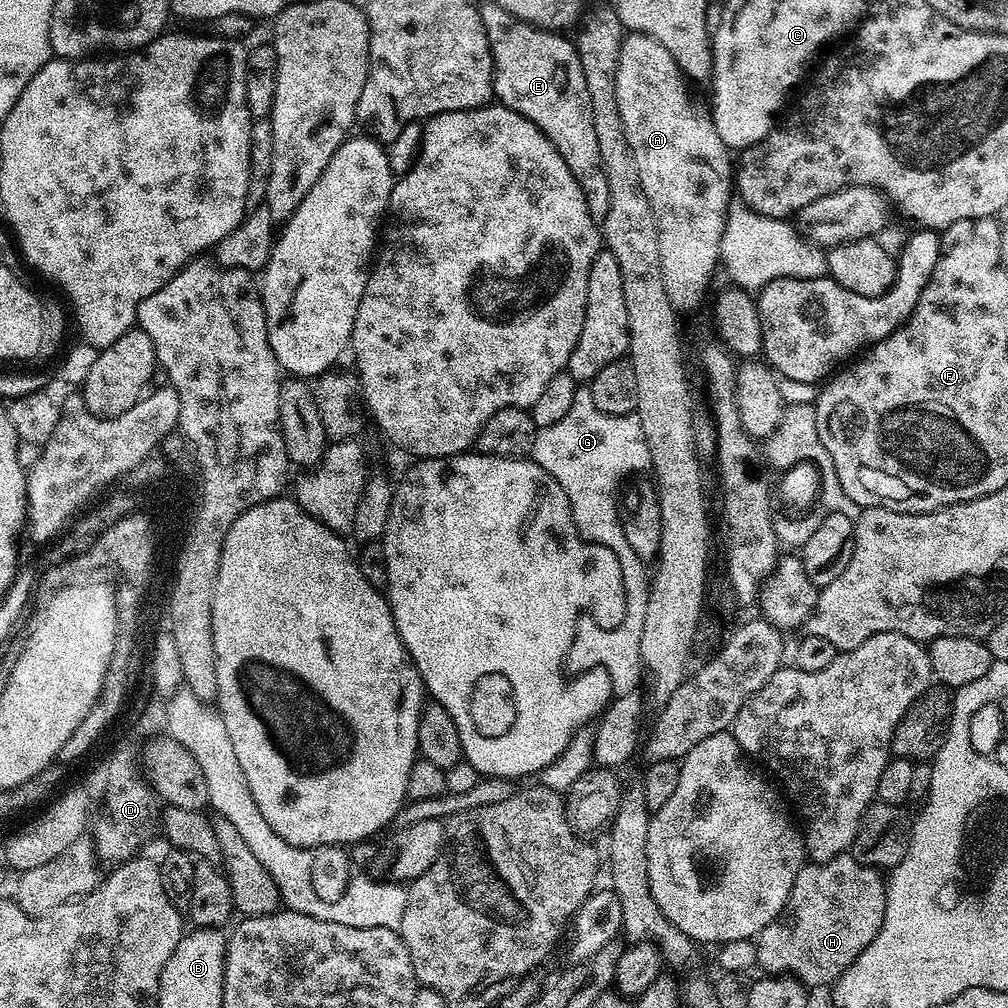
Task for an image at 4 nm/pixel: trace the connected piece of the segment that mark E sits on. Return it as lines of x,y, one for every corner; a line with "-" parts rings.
494,2
481,7
479,14
492,51
495,99
534,122
534,126
550,138
558,154
562,154
562,162
570,166
570,174
574,174
578,186
582,186
590,214
597,222
603,222
610,210
610,186
598,154
586,74
582,74
582,62
575,43
567,35
543,32
532,24
514,19

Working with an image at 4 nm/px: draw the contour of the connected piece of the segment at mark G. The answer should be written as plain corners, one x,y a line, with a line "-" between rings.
587,386
577,387
574,403
569,412
554,426
536,429
534,446
530,453
536,461
562,490
566,490
566,498
570,502
570,510
574,514
576,528
585,541
598,546
606,546
606,550
614,550
618,562
622,566
624,593
626,594
626,618
615,626
605,626
591,616
581,615
576,624
576,633
570,642
567,667
576,672
588,672
591,668
604,668
608,675
607,683
613,693
635,692
642,680
640,663
640,631
646,614
646,602
650,587
650,572
645,561
630,550
630,542
626,542
626,534
622,530
618,497
622,485
629,478
649,467
648,447
642,434
640,420
635,414
615,416
602,414
598,406
594,406
594,398

